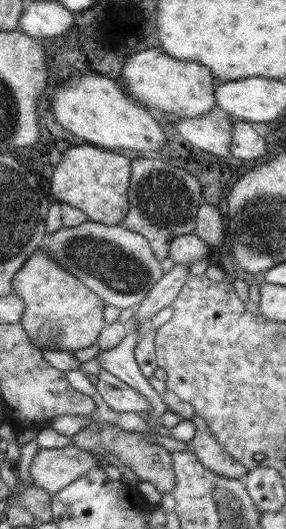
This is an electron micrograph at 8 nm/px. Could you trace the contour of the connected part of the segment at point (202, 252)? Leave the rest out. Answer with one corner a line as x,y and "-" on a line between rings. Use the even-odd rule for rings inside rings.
195,232
183,234
177,236
169,244
169,256
161,261
161,265
166,273
167,265
173,265
175,263
190,266
197,261
209,259
210,253
211,247

